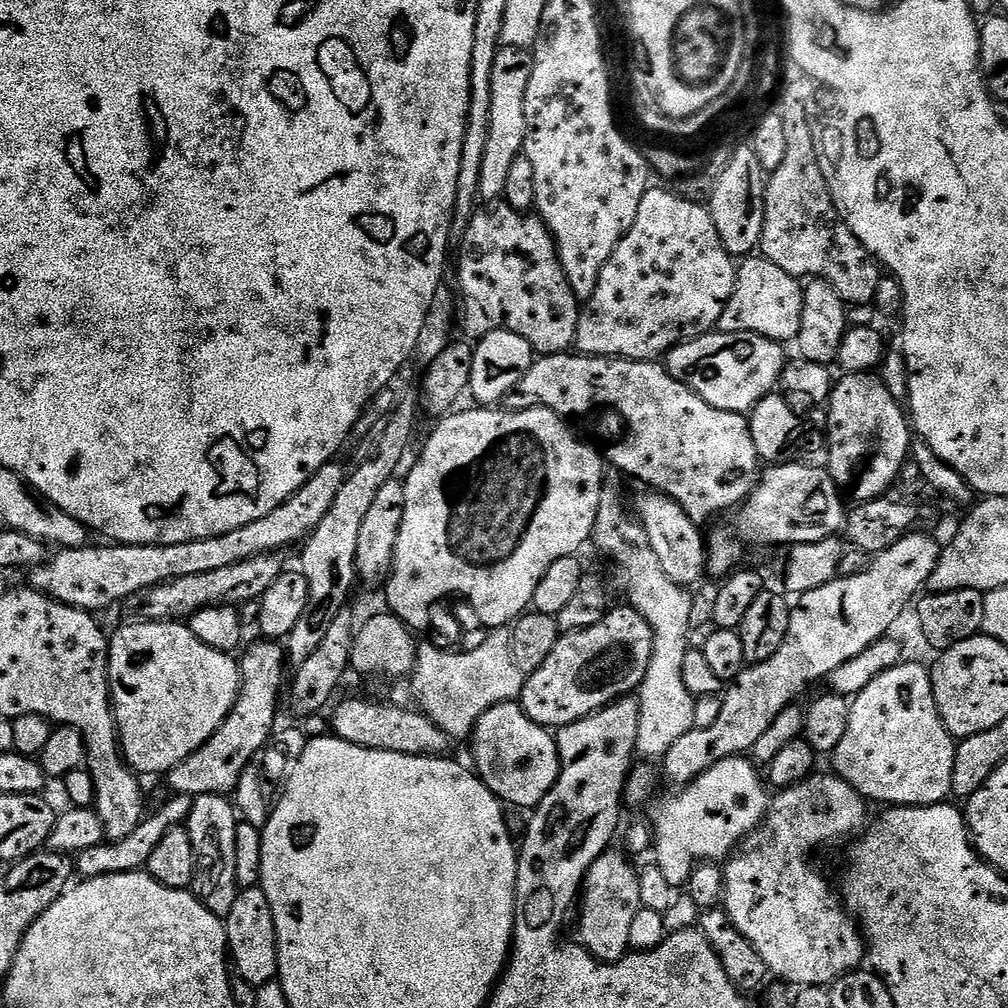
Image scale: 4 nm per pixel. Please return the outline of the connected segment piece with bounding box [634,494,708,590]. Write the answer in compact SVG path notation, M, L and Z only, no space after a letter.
M644 494L634 508L634 515L644 527L646 538L650 538L650 546L654 554L658 554L658 562L662 562L662 570L666 570L666 578L680 588L692 590L692 587L706 576L708 554L705 537L700 537L701 529L692 523L688 515L668 496Z

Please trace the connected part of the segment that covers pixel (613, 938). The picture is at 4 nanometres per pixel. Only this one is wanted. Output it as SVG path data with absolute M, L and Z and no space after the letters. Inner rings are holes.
M616 851L603 852L596 859L594 866L590 866L590 870L584 876L582 891L579 893L581 894L579 943L587 948L591 956L605 962L615 962L628 955L634 914L638 914L641 907L637 865L632 865L623 851L622 853Z

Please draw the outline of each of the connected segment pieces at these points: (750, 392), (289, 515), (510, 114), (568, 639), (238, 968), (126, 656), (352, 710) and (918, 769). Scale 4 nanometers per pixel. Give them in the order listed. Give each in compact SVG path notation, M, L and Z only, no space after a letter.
M713 330L697 340L688 340L670 349L666 367L673 378L682 382L682 386L698 394L698 398L710 406L727 412L748 414L762 397L773 395L779 385L786 363L784 348L783 343L754 334L726 334Z
M339 462L322 466L322 470L314 473L310 482L306 482L306 486L302 486L302 490L298 490L296 495L291 496L282 506L278 506L278 510L266 514L266 518L258 518L258 522L250 522L250 526L242 526L238 530L218 538L195 540L185 544L117 544L112 542L104 546L108 548L92 548L93 546L65 548L57 551L53 560L51 557L47 563L31 573L31 587L37 592L43 592L45 596L51 597L59 604L68 604L69 607L77 608L82 612L101 614L100 612L106 611L107 608L112 608L115 604L123 605L132 596L137 596L140 592L145 592L159 584L169 584L172 580L187 576L210 574L210 570L229 568L255 556L279 553L281 551L279 548L288 548L291 544L296 543L299 545L311 536L312 531L318 526L318 522L322 522L322 518L326 518L326 510L330 510L334 506L334 498L338 498L338 490L342 490L345 479L346 468L344 472L344 468Z
M501 47L494 58L494 74L490 74L490 139L486 141L486 154L482 154L479 199L499 201L506 190L506 178L514 158L522 155L526 138L526 86L530 86L530 74L534 74L532 52L527 48Z
M630 606L623 607L613 607L604 615L602 622L586 630L561 635L554 650L550 650L550 658L546 658L540 669L525 679L524 690L520 693L518 703L534 723L549 730L559 730L602 711L618 700L631 697L639 689L650 666L654 638L642 614L635 612Z
M259 887L237 891L234 907L226 918L228 929L228 951L235 975L254 985L270 984L278 976L278 950L276 949L276 927L270 902Z
M174 620L162 622L128 622L125 628L111 633L108 642L108 693L112 696L112 711L116 713L116 728L120 731L120 750L124 753L124 761L133 772L144 776L160 776L172 771L186 758L190 758L203 744L207 744L222 726L222 722L232 713L236 699L240 693L240 665L231 655L206 646L196 637L194 630L187 623Z
M348 700L335 705L336 713L330 716L330 728L340 740L379 752L393 752L403 756L439 757L449 737L445 736L429 716L419 710L403 712L392 704L374 704L370 700Z
M901 662L899 664L895 664L893 668L881 674L877 680L874 682L870 682L870 686L866 686L866 690L862 690L859 692L854 699L851 701L849 710L848 710L848 725L846 726L846 734L842 734L842 742L838 742L838 746L832 753L830 754L830 760L832 760L832 768L831 771L842 777L849 785L853 788L857 794L863 796L865 801L873 802L872 800L877 800L878 803L884 804L880 806L899 806L901 808L925 808L926 806L930 806L931 804L943 804L945 801L952 796L952 779L954 778L954 754L956 753L956 745L957 741L948 733L948 727L944 725L942 722L942 718L940 717L940 711L938 710L938 706L934 702L934 694L932 693L932 673L929 671L927 667L923 668L920 664L907 664L907 662Z

